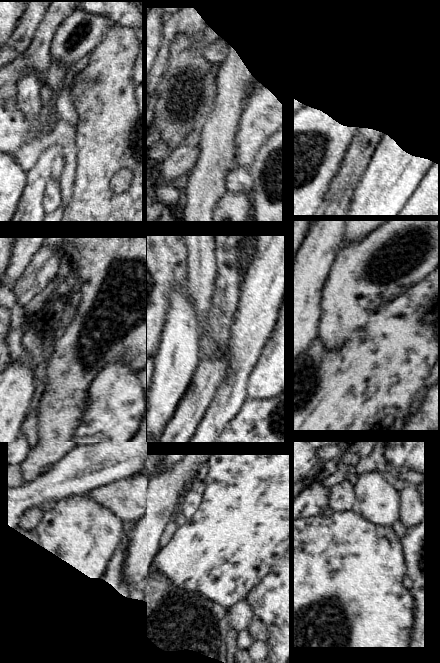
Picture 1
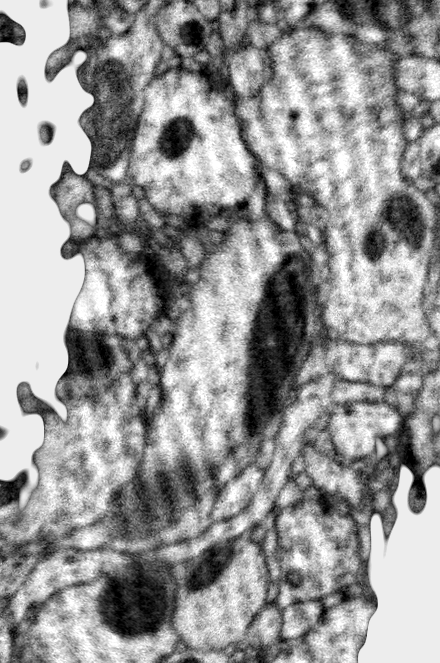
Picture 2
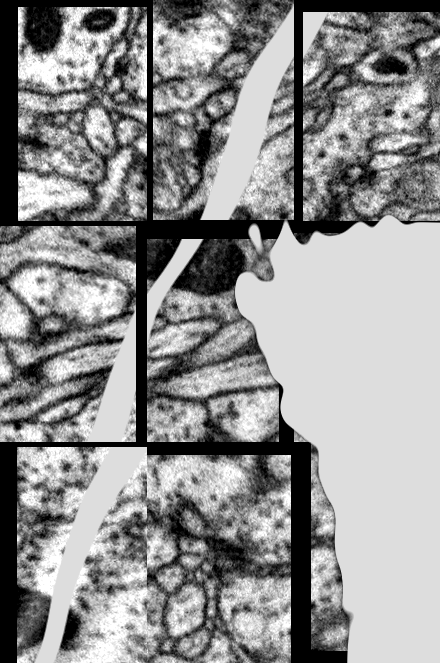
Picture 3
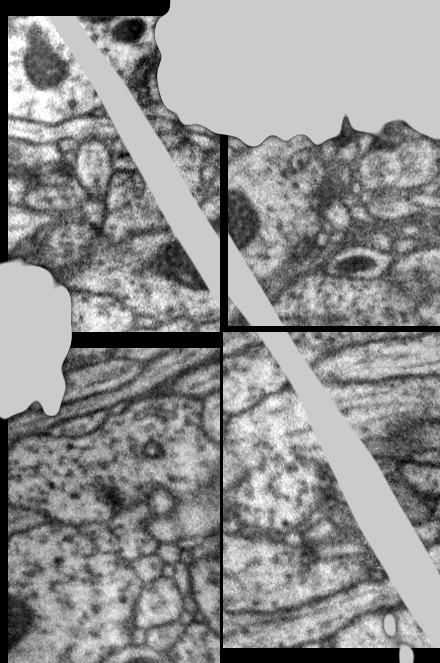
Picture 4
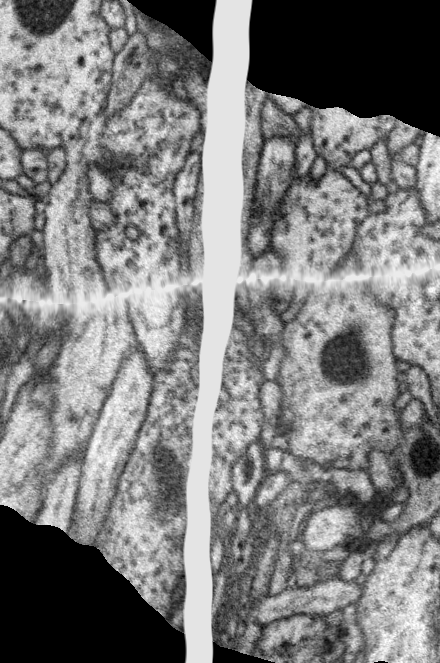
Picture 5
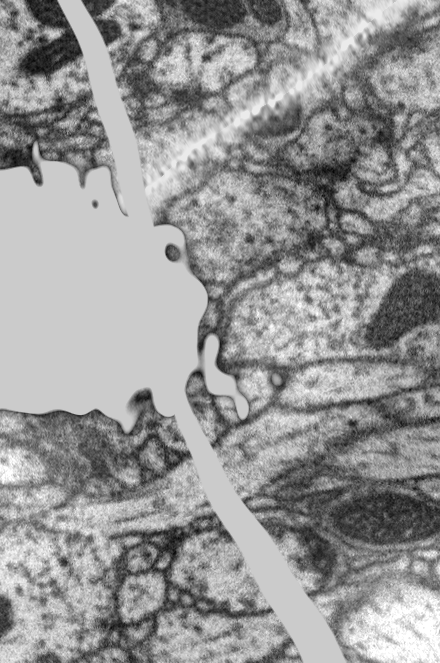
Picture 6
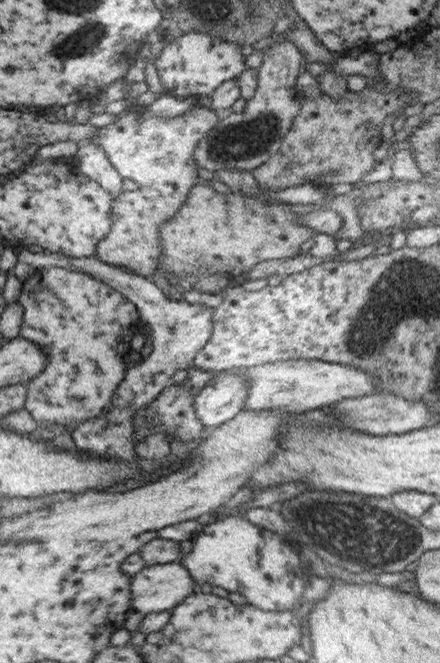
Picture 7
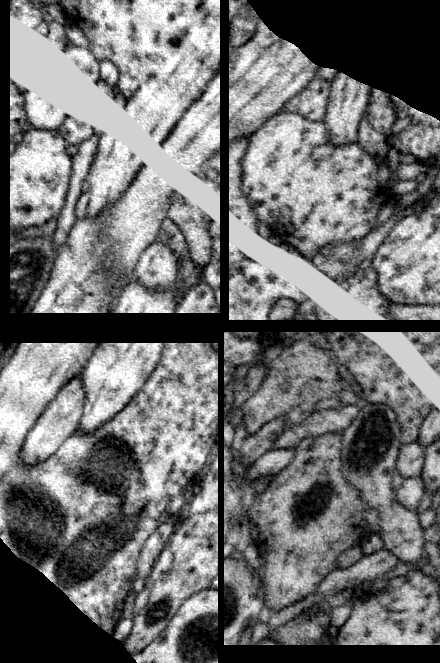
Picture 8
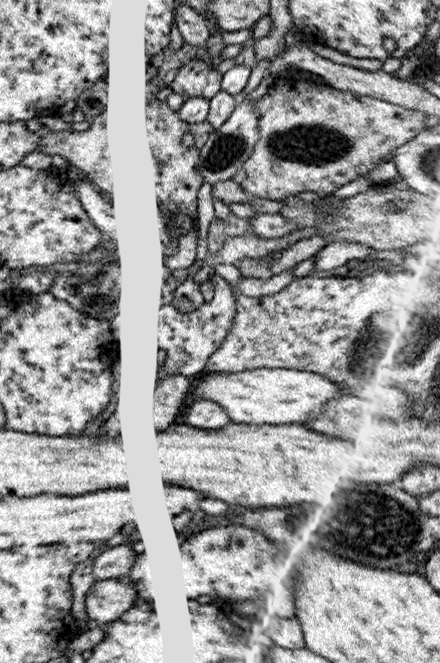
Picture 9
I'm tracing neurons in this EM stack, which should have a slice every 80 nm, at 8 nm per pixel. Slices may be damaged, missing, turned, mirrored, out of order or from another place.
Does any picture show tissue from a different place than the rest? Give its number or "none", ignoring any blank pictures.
2

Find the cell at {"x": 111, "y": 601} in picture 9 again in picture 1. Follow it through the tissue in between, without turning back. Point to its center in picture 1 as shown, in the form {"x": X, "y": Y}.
{"x": 378, "y": 502}

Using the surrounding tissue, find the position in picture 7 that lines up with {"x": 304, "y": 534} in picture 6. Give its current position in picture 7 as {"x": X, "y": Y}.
{"x": 291, "y": 542}

